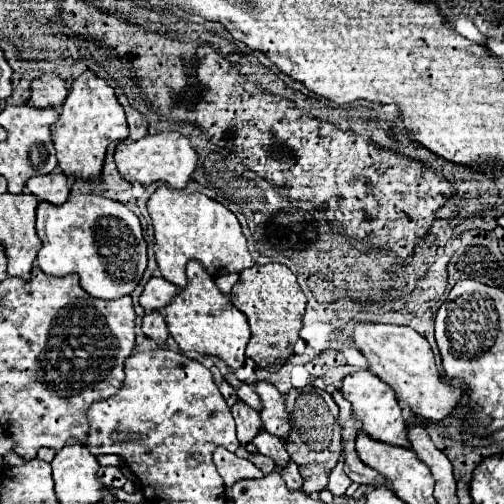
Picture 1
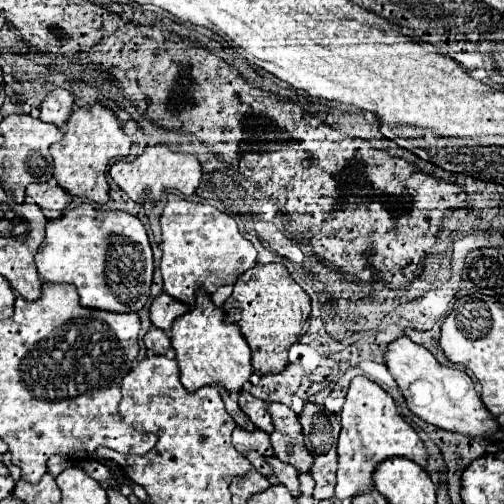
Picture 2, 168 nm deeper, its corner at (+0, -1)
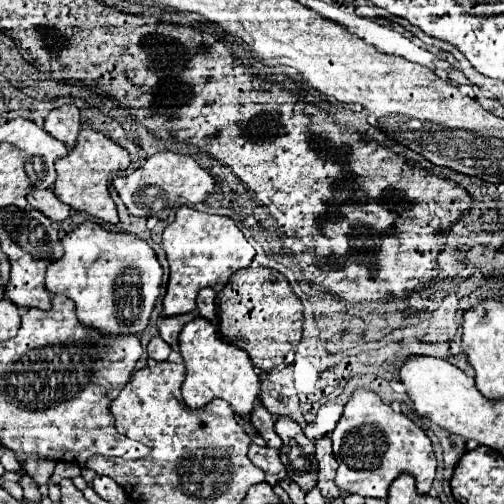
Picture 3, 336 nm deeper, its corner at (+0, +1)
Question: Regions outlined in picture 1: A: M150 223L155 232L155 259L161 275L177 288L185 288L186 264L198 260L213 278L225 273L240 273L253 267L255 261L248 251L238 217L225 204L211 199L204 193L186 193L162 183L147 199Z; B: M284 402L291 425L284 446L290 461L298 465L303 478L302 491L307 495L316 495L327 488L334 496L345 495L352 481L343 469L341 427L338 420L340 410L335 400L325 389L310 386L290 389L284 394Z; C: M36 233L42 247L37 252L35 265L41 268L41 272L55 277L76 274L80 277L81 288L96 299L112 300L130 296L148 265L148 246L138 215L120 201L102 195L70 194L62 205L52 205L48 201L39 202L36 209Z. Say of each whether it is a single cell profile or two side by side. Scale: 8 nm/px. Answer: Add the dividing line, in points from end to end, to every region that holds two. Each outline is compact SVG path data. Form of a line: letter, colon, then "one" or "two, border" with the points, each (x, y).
A: one
B: two, border (342, 456), (328, 474), (327, 487)
C: one

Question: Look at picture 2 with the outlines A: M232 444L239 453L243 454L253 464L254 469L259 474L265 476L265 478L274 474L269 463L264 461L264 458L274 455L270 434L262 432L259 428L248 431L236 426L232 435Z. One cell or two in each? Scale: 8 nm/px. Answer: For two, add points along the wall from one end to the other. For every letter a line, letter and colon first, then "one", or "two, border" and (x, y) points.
A: one

